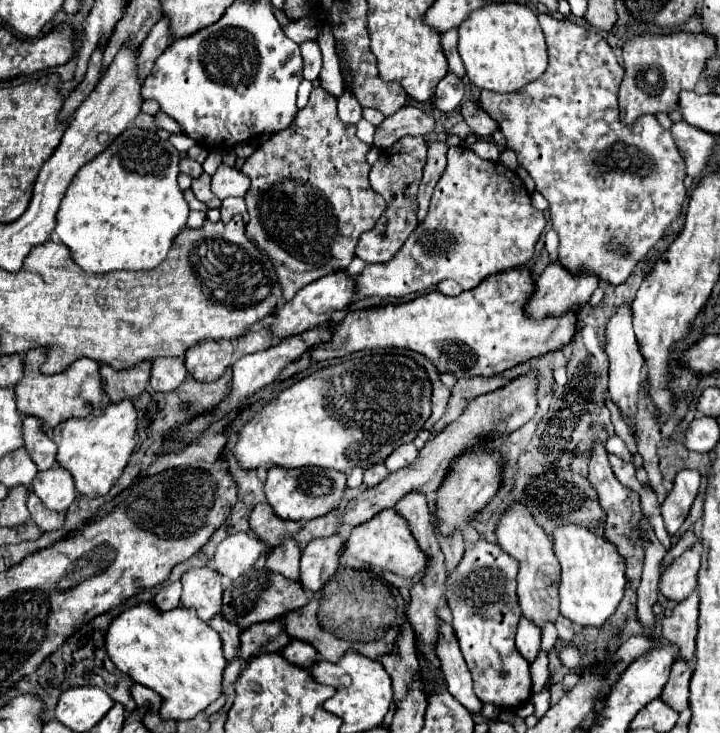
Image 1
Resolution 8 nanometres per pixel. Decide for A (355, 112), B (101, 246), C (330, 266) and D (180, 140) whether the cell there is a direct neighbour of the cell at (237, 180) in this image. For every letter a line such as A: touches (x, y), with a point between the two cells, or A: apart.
A: apart
B: apart
C: touches (249, 181)
D: apart

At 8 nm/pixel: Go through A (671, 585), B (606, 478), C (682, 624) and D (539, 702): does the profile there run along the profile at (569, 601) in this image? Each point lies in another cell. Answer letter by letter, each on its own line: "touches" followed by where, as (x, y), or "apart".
A: apart
B: touches (619, 554)
C: apart
D: apart

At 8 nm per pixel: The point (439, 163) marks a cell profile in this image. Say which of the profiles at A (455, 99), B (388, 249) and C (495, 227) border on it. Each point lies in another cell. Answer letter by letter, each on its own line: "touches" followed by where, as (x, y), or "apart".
A: apart
B: touches (417, 191)
C: touches (435, 185)

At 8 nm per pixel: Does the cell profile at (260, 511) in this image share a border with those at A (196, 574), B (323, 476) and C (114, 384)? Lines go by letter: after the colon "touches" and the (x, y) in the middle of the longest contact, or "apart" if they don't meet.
A: apart
B: touches (279, 515)
C: apart

